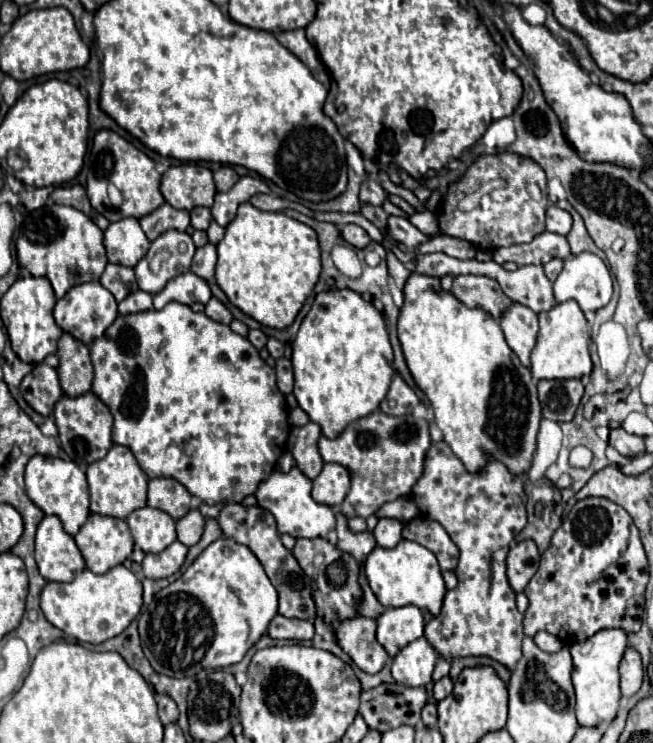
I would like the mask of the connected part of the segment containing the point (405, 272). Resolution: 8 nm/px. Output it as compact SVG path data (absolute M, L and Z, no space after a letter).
M391 250L387 251L387 266L397 287L403 291L405 283L411 273L410 269L398 260Z

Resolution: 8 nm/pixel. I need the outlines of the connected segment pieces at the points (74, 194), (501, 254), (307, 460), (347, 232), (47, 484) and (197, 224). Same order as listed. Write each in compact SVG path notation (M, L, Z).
M73 184L73 186L61 186L61 188L55 188L55 190L51 192L51 198L53 198L57 204L79 208L79 210L81 210L83 214L87 214L87 216L89 216L101 230L107 230L109 220L91 208L89 198L87 198L83 186Z
M543 232L543 234L535 236L535 240L531 244L517 244L517 246L509 246L509 248L497 248L493 252L493 260L497 264L515 262L519 266L545 264L551 258L567 260L569 256L571 256L571 248L567 244L567 238L559 236L559 234L551 234L551 232Z
M309 422L301 428L291 428L287 450L293 454L297 468L311 480L315 480L323 468L323 458L317 450L317 440L321 436L321 428L315 422Z
M345 224L345 226L341 226L341 236L343 236L343 240L347 244L351 244L355 248L365 248L371 242L371 238L367 236L367 232L361 226L357 226L357 224Z
M33 456L25 468L25 492L29 500L39 506L47 516L57 516L63 522L67 534L75 536L77 530L89 518L89 488L85 472L75 462L65 462L61 458Z
M193 208L191 210L191 226L195 230L207 230L211 222L211 210L209 208Z

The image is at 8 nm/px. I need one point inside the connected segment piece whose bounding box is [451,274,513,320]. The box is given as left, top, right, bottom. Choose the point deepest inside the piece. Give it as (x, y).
(474, 291)

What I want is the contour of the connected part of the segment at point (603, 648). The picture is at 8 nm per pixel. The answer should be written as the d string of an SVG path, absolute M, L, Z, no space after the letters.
M605 628L599 630L597 634L593 634L591 638L587 638L585 642L577 642L571 646L571 656L573 656L573 686L575 686L575 714L581 726L607 726L615 714L617 714L617 706L619 706L619 664L623 660L623 654L627 650L627 634L621 628Z

